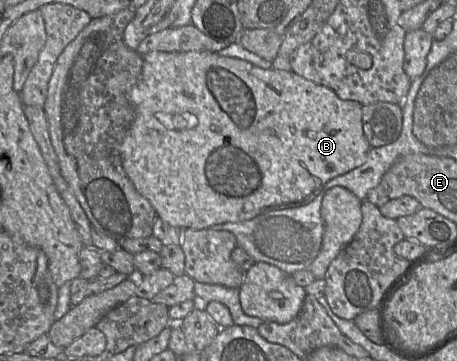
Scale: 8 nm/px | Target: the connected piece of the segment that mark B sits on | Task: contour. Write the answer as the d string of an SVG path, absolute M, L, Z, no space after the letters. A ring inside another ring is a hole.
M152 51L142 59L141 77L129 94L135 118L125 134L120 154L123 168L136 190L150 202L157 217L173 227L202 230L223 223L248 221L269 211L306 205L315 199L328 181L361 166L367 159L371 146L363 132L363 106L357 101L342 100L328 87L293 71L262 69L245 60L206 51Z

